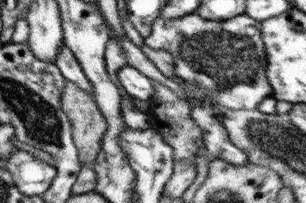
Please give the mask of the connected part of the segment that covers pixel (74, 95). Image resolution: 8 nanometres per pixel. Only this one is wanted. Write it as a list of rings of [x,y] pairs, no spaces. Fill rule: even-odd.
[[[72,82],[66,83],[61,107],[73,123],[74,140],[81,150],[82,163],[92,166],[101,150],[102,138],[108,130],[108,122],[93,95]]]

